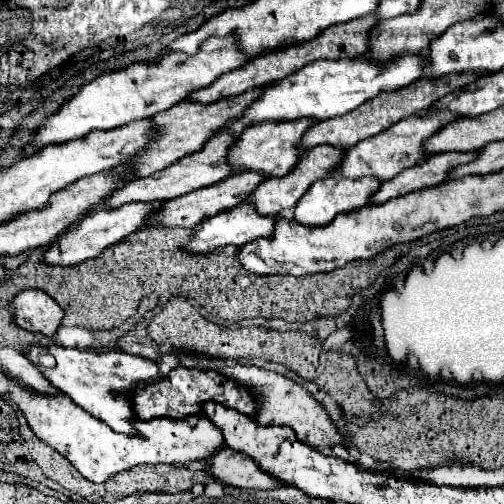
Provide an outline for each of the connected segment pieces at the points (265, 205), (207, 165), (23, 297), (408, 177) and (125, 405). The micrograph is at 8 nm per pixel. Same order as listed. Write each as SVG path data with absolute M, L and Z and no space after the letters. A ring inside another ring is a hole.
M314 146L310 150L304 150L298 158L298 164L280 178L272 178L272 180L264 180L248 198L246 202L254 206L254 210L260 216L276 216L276 214L286 214L290 212L296 202L300 200L300 196L308 190L308 184L312 184L312 180L320 180L332 174L332 170L338 166L338 162L342 160L342 150L340 148L330 148L330 146Z
M212 136L212 140L208 140L204 144L202 150L192 152L184 158L180 158L178 162L170 164L168 168L156 172L154 176L148 178L140 178L140 180L132 180L128 184L124 184L122 188L118 188L116 192L112 192L102 204L100 208L112 210L112 208L120 208L122 204L130 204L130 202L158 202L158 200L170 200L176 196L182 196L186 192L210 186L220 182L222 178L228 176L228 168L224 168L224 152L228 152L228 144L232 144L232 140L224 140L224 136Z
M22 290L22 292L18 292L12 298L10 308L14 310L16 326L20 326L28 332L42 332L48 338L56 332L62 316L64 316L58 302L52 300L42 290Z
M448 152L448 154L430 156L424 162L412 168L406 168L392 180L382 182L380 188L370 196L370 200L372 204L384 204L386 200L392 200L392 198L416 192L416 190L438 186L444 182L448 168L454 168L456 164L466 164L468 160L472 160L472 156L476 154L474 152Z
M32 344L26 350L26 358L34 366L38 366L38 370L46 376L46 380L54 388L68 394L88 414L104 420L112 430L122 432L122 434L136 434L134 428L130 426L130 422L136 418L136 414L130 410L130 402L128 402L130 390L136 384L146 384L150 380L162 378L162 374L158 372L158 366L152 360L132 356L132 354L126 354L116 348L112 348L112 350L80 350L80 348L64 348L58 344L52 344L46 348ZM40 354L52 354L56 358L56 366L42 368L38 364Z

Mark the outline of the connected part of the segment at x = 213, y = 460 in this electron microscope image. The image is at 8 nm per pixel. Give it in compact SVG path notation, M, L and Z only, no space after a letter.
M220 448L206 458L206 472L216 480L238 488L274 488L280 482L262 472L256 462L232 448Z

